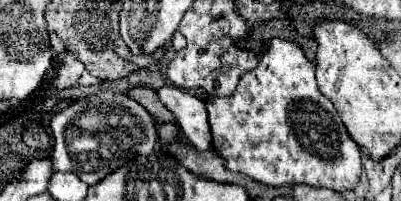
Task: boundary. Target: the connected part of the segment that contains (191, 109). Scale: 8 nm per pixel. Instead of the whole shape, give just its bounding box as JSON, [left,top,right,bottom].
[157,87,211,151]

